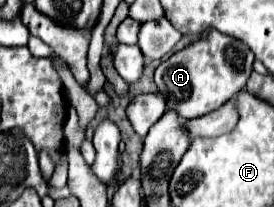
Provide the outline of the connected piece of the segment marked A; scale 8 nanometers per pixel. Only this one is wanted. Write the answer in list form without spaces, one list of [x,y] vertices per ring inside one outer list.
[[[211,29],[203,35],[203,41],[197,41],[163,61],[155,69],[155,85],[167,101],[167,109],[173,109],[183,119],[197,119],[225,105],[245,89],[253,59],[253,53],[241,41]]]

